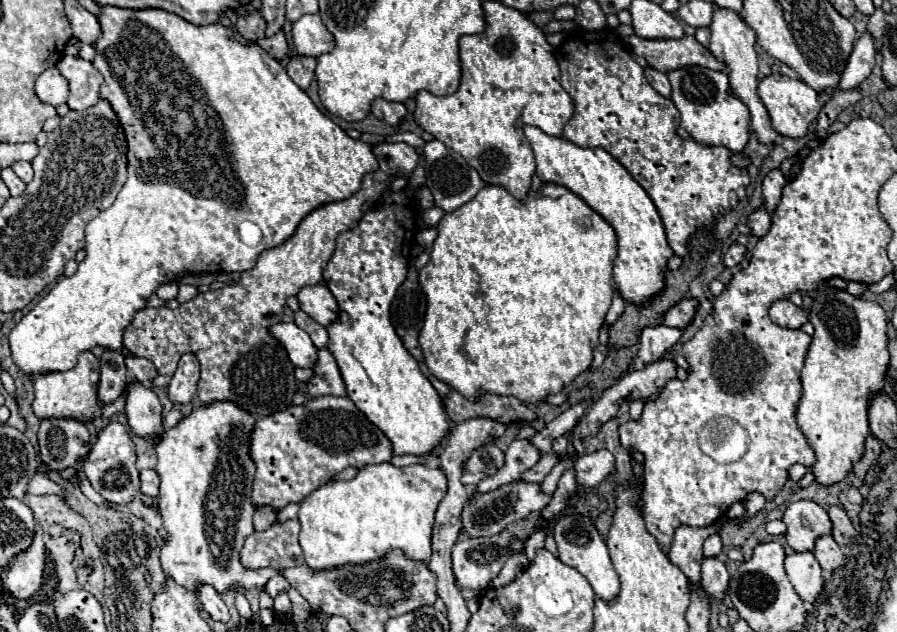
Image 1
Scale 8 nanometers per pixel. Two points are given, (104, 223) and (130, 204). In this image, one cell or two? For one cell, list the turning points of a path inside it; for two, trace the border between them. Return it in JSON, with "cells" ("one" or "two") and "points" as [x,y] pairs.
{"cells":"one","points":[[115,212]]}

